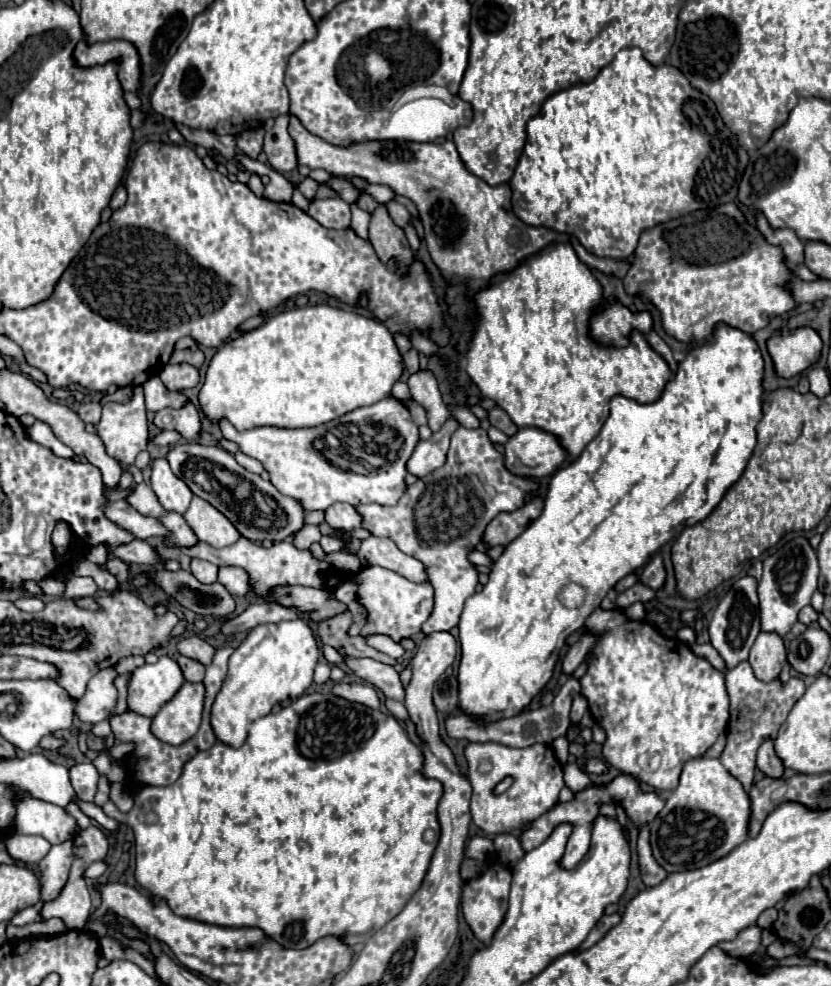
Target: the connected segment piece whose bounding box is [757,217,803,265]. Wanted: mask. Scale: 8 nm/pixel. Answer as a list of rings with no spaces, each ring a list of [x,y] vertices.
[[[763,217],[757,219],[757,229],[767,243],[779,245],[783,249],[785,263],[793,263],[793,265],[803,263],[803,241],[791,229],[771,229]]]

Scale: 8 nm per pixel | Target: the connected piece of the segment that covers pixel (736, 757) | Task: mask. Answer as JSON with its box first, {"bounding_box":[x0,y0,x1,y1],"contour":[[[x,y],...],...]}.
{"bounding_box":[691,643,805,791],"contour":[[[695,643],[695,645],[691,645],[691,651],[697,657],[707,659],[715,669],[725,673],[727,693],[731,699],[731,717],[729,717],[729,729],[727,729],[727,745],[725,745],[725,751],[719,761],[731,771],[731,775],[735,775],[741,781],[745,791],[749,791],[753,785],[753,779],[755,779],[755,753],[757,753],[759,745],[763,743],[765,737],[775,737],[777,729],[787,719],[787,715],[793,709],[793,705],[797,703],[797,699],[805,693],[805,683],[799,677],[789,679],[787,685],[781,685],[779,679],[775,679],[773,683],[763,683],[753,675],[753,669],[747,661],[739,663],[735,669],[729,671],[729,669],[725,669],[723,659],[719,657],[719,653],[713,649],[711,643],[703,643],[703,645]]]}

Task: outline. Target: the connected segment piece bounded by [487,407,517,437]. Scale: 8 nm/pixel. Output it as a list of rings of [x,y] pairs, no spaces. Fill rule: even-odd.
[[[493,407],[491,411],[489,411],[489,423],[493,425],[493,427],[497,427],[499,431],[503,431],[505,435],[513,435],[515,431],[517,431],[517,425],[509,419],[509,415],[503,411],[503,409],[499,409],[499,407]]]

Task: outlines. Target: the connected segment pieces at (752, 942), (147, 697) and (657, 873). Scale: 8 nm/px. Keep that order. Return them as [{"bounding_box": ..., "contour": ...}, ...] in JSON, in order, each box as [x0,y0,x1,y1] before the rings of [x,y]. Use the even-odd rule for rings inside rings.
[{"bounding_box":[719,925,761,959],"contour":[[[751,925],[747,929],[743,929],[737,939],[733,941],[723,941],[719,943],[719,947],[731,955],[731,957],[739,957],[739,959],[745,959],[749,957],[751,953],[759,951],[761,949],[761,929],[757,925]]]},{"bounding_box":[127,657,183,717],"contour":[[[159,657],[155,665],[145,663],[131,675],[127,707],[143,717],[155,717],[157,711],[175,697],[183,681],[179,665],[169,657]]]},{"bounding_box":[637,827,667,887],"contour":[[[643,827],[639,831],[639,841],[637,841],[637,851],[639,851],[639,869],[641,869],[641,879],[645,887],[659,885],[663,877],[667,877],[667,871],[653,859],[651,847],[649,847],[649,829]]]}]

